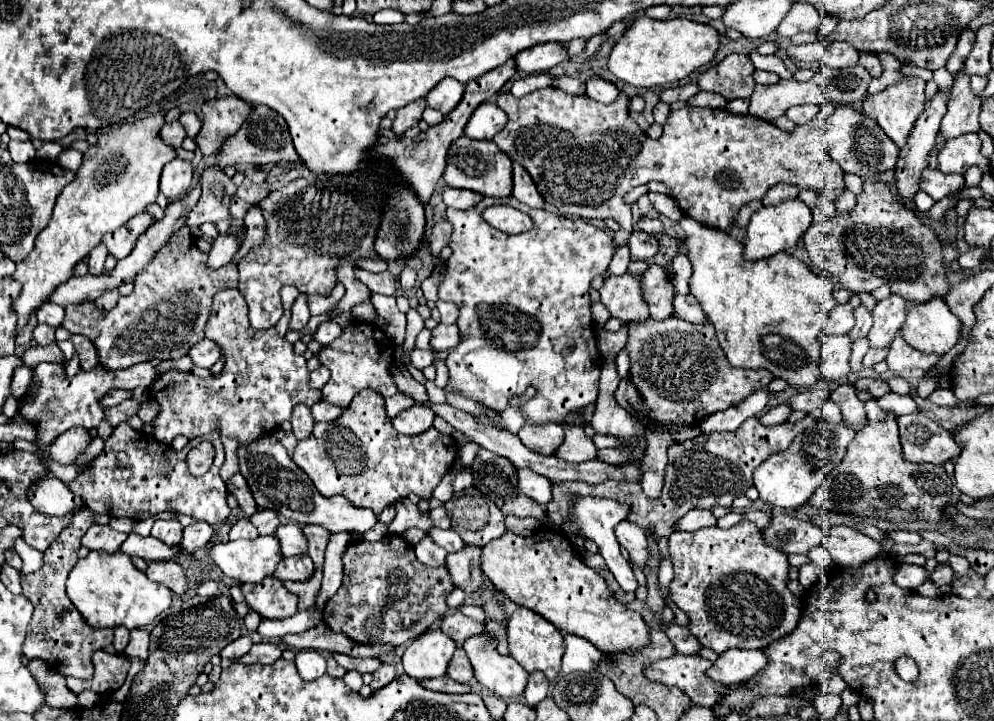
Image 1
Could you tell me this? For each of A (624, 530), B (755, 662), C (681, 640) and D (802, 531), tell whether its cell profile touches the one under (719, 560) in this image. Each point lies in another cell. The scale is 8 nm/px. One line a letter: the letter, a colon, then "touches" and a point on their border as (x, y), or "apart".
A: apart
B: touches (740, 648)
C: touches (694, 637)
D: touches (770, 545)

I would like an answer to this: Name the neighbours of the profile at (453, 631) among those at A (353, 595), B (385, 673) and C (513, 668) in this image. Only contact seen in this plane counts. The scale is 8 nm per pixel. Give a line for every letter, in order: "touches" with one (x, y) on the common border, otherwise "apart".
A: touches (443, 617)
B: apart
C: touches (471, 636)

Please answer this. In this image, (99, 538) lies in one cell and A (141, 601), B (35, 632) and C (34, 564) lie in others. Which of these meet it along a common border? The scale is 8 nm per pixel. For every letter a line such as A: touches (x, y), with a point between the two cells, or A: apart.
A: touches (105, 551)
B: touches (89, 528)
C: apart

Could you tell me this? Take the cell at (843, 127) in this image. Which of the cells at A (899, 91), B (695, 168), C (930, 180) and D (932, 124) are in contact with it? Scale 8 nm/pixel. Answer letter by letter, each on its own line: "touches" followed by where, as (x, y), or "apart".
A: touches (881, 129)
B: touches (833, 159)
C: apart
D: touches (897, 158)

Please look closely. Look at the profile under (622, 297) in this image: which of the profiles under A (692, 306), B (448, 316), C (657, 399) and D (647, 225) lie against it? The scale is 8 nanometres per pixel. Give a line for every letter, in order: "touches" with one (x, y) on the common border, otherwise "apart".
A: apart
B: apart
C: touches (638, 320)
D: apart

